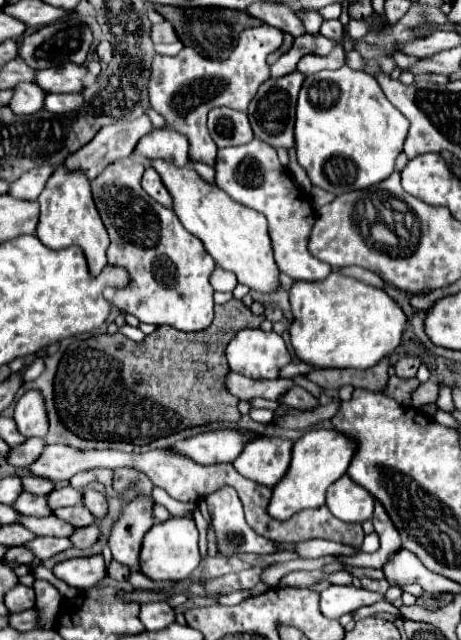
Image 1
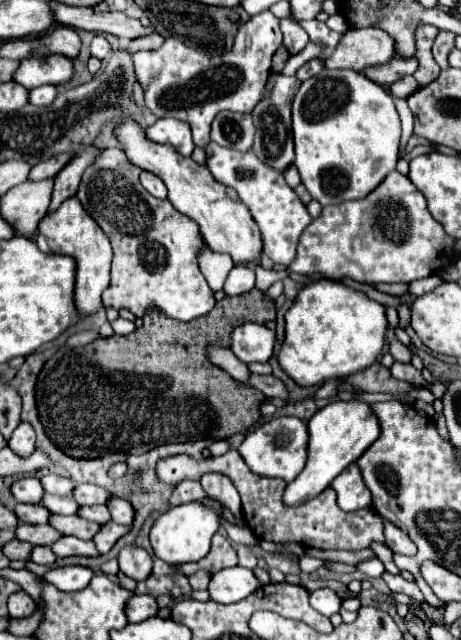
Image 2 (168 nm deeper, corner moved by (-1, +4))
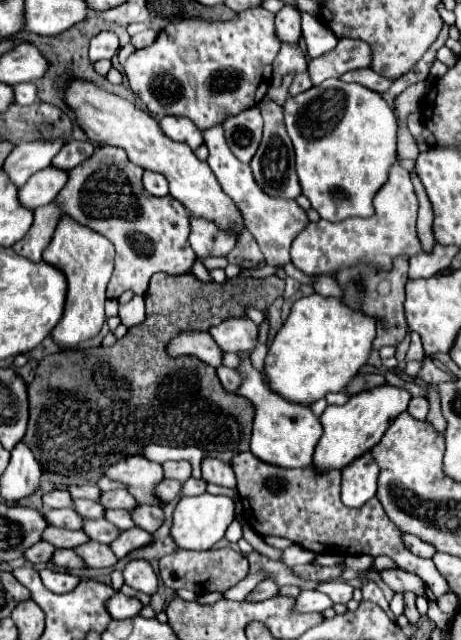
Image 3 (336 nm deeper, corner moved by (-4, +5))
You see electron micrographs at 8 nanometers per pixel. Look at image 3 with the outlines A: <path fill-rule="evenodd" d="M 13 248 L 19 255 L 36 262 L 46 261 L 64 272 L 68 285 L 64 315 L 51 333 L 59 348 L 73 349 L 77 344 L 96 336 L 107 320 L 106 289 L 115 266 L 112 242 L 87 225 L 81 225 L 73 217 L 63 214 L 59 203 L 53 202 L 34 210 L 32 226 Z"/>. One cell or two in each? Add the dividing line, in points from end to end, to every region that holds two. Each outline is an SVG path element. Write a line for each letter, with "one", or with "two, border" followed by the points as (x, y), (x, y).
A: two, border (63, 214), (52, 233), (51, 239), (41, 252), (42, 259)

